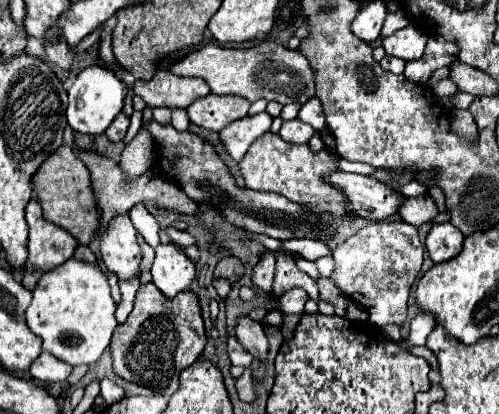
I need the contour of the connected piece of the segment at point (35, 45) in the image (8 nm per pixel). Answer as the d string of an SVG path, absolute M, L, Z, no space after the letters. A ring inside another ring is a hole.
M26 36L26 40L27 40L26 45L27 53L32 56L40 58L44 62L47 62L48 60L42 42L32 36Z

